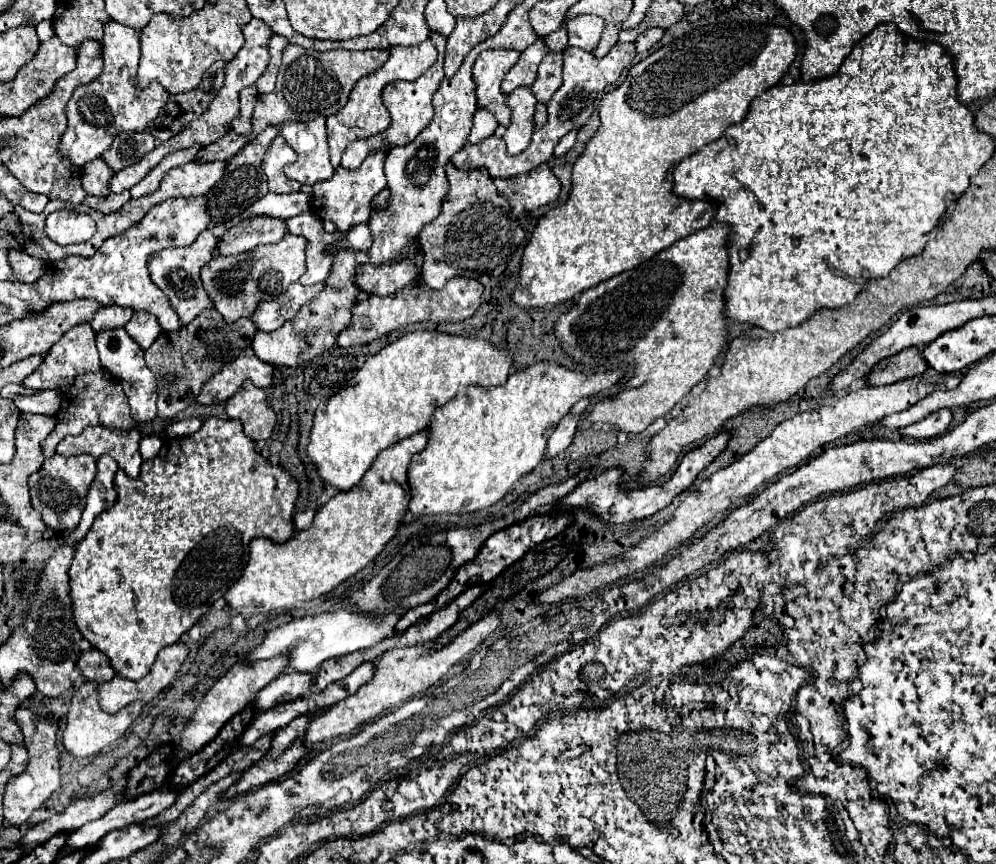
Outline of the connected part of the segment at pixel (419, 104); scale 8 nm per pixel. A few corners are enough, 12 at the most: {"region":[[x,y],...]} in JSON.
{"region":[[431,32],[437,62],[417,80],[383,88],[391,126],[347,146],[341,166],[359,168],[371,148],[405,146],[433,120],[447,38]]}

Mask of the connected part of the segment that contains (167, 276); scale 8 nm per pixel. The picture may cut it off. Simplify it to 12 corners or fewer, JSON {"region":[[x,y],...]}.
{"region":[[215,234],[149,256],[151,280],[183,324],[213,308],[199,270]]}

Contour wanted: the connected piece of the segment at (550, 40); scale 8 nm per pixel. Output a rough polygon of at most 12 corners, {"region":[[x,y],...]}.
{"region":[[565,28],[545,36],[549,50],[567,48]]}

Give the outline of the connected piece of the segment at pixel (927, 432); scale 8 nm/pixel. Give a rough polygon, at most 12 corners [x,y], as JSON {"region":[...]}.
{"region":[[937,410],[901,430],[915,440],[943,434],[953,420],[951,410]]}

